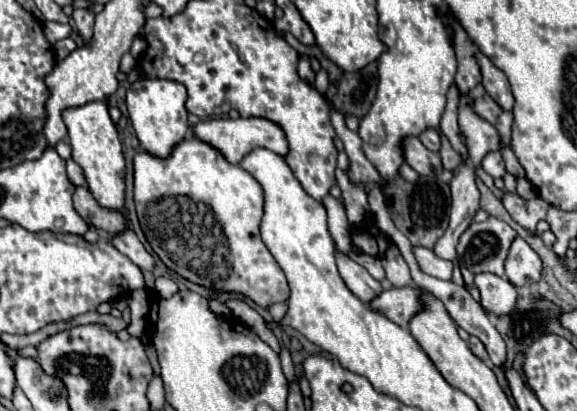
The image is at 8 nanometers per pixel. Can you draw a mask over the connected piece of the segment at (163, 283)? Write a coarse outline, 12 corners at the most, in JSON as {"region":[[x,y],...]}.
{"region":[[157,278],[153,290],[161,298],[171,298],[177,284],[168,278]]}

